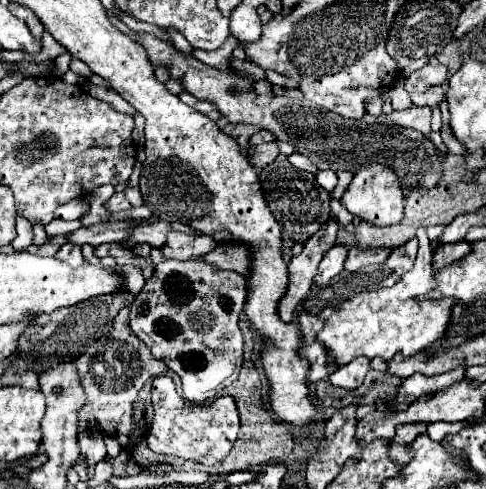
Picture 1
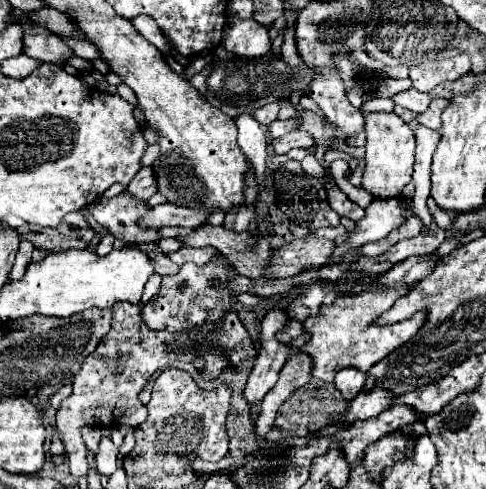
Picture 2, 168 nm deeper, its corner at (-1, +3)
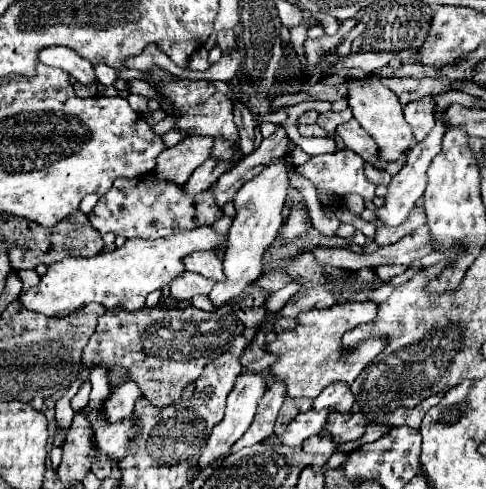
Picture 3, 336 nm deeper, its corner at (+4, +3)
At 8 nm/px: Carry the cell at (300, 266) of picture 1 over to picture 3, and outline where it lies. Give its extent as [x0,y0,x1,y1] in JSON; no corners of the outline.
[197,371,265,473]

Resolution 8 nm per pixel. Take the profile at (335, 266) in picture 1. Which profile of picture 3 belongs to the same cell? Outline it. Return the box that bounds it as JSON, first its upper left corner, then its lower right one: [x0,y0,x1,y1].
[375,121,447,227]

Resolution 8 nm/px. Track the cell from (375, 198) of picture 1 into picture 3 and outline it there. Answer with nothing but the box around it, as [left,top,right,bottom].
[345,79,413,161]

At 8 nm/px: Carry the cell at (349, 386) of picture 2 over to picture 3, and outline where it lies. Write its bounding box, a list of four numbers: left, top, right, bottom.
[313,383,353,413]

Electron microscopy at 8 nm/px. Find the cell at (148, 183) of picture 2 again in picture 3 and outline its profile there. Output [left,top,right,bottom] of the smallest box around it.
[155,137,213,183]

